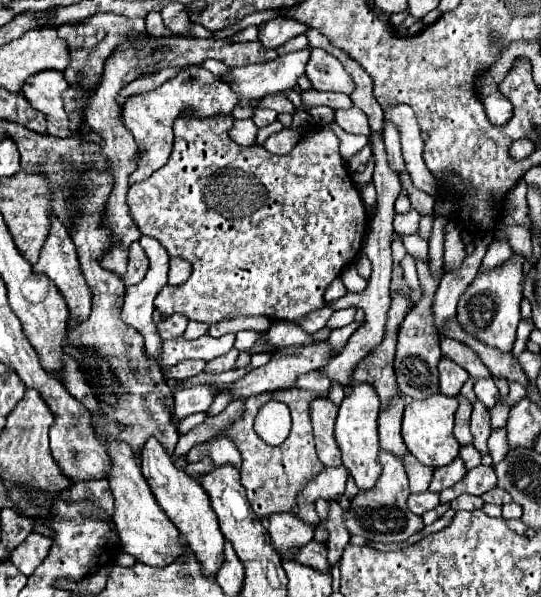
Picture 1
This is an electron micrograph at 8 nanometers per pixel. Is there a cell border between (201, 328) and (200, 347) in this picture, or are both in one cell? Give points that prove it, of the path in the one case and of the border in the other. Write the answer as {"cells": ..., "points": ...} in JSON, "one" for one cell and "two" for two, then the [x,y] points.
{"cells":"two","points":[[183,335],[185,336],[185,338],[195,339],[203,337],[203,334],[208,333]]}

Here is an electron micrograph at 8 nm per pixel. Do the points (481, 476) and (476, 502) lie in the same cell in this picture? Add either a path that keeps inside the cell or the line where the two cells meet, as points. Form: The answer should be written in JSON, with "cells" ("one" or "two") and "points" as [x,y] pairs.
{"cells":"two","points":[[450,503],[453,500],[455,500],[455,498],[458,498],[462,495],[477,495],[481,497]]}

